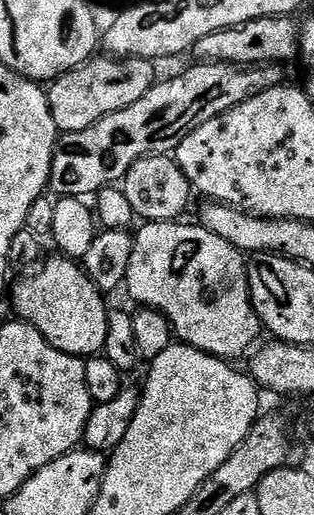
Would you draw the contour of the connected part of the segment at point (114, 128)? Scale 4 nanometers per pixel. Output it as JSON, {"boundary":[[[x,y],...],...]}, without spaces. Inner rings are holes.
{"boundary":[[[199,61],[188,71],[183,71],[180,75],[175,75],[172,79],[156,82],[141,97],[141,101],[133,101],[125,109],[117,113],[109,113],[109,117],[101,117],[89,129],[80,131],[68,131],[60,138],[53,157],[51,166],[50,190],[56,191],[59,197],[88,197],[118,184],[129,173],[133,161],[137,161],[146,155],[166,155],[174,152],[179,142],[186,137],[190,131],[205,125],[213,117],[257,97],[274,87],[284,86],[284,68],[278,63],[213,63],[210,61]]]}

